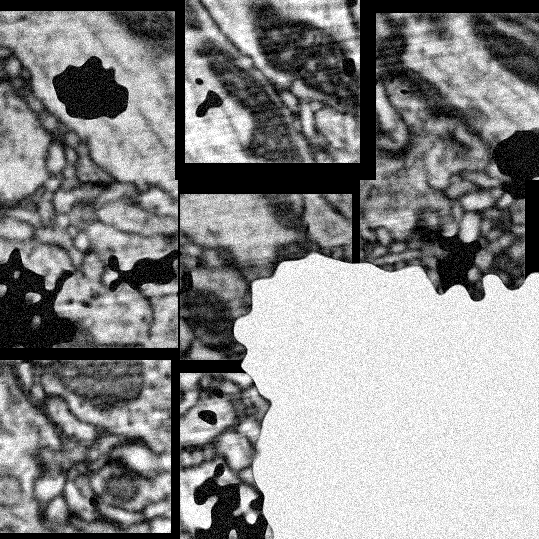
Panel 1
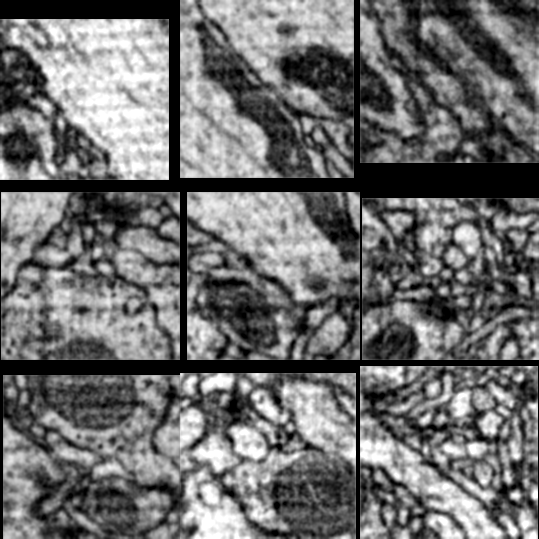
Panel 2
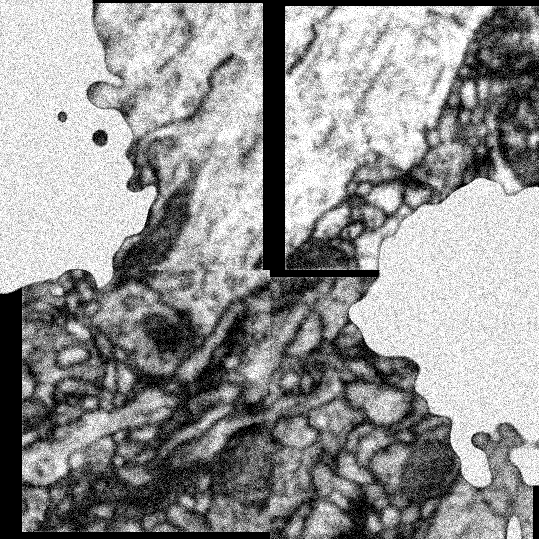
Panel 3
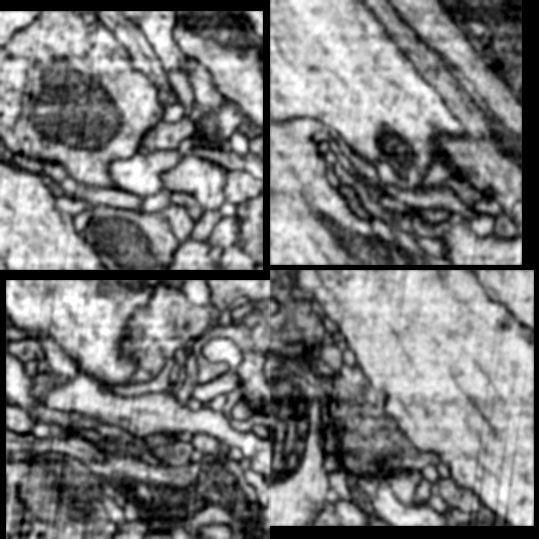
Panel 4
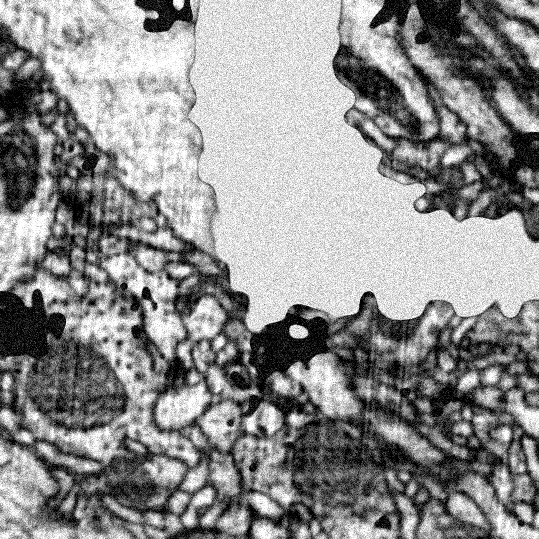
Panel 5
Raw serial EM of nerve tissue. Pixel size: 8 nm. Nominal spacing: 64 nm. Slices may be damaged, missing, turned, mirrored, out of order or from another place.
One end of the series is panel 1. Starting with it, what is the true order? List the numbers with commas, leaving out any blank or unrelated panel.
1, 2, 5, 3, 4

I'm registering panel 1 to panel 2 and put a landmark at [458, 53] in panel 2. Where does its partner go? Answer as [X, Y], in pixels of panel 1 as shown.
[453, 83]

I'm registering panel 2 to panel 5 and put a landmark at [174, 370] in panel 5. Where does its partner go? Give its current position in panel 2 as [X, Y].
[168, 402]

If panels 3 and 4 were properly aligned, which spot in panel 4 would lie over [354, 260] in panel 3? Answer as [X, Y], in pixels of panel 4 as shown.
[178, 22]

